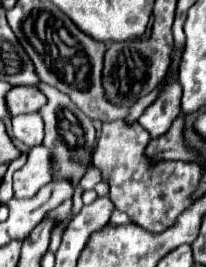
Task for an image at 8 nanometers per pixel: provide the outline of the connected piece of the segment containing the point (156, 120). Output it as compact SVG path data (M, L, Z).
M178 81L164 85L158 99L138 119L138 123L150 133L150 139L156 139L168 133L168 129L172 127L172 121L182 113L180 97L182 97L182 89Z

